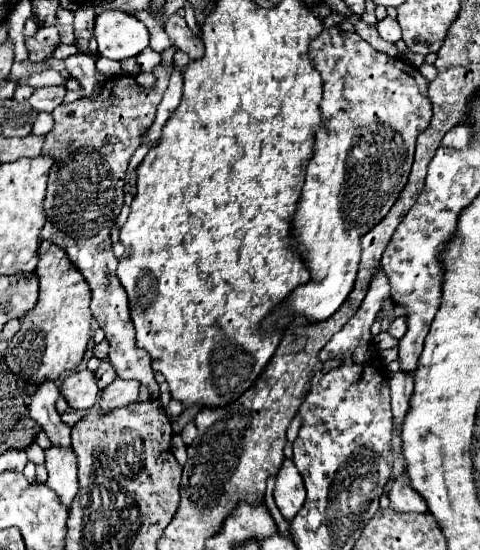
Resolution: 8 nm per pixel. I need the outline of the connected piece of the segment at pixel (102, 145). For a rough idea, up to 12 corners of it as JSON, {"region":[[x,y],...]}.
{"region":[[107,80],[53,110],[41,238],[91,286],[121,378],[159,386],[137,350],[109,230],[129,160],[169,82]]}

